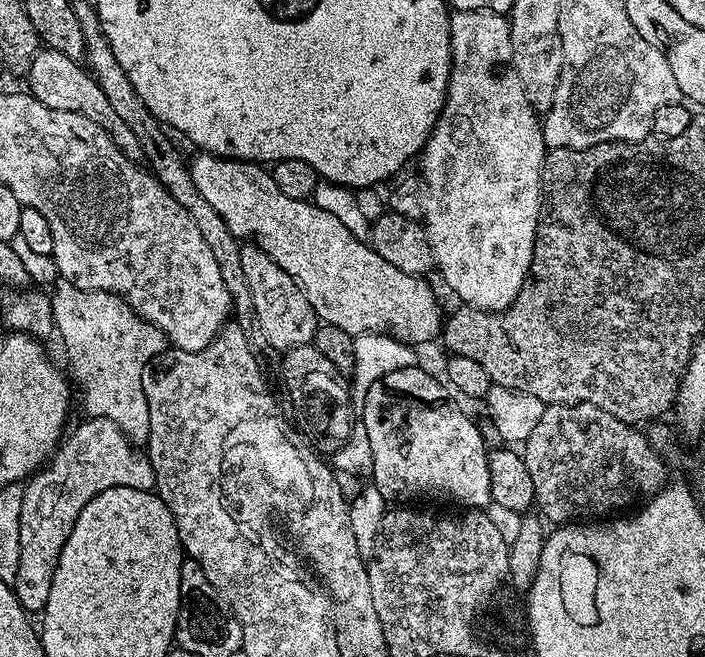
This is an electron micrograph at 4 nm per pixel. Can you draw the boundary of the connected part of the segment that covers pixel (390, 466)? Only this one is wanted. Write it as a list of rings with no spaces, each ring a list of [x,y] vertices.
[[[413,366],[394,370],[370,386],[362,402],[362,430],[366,438],[370,438],[374,458],[371,483],[388,502],[416,502],[419,496],[445,496],[448,500],[464,504],[460,506],[468,510],[487,509],[492,504],[489,449],[484,448],[484,436],[479,426],[458,405],[448,401],[449,389],[441,384],[430,373],[423,372],[420,366]]]

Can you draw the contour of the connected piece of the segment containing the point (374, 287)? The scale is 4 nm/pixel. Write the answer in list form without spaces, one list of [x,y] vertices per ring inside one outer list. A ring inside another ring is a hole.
[[[197,151],[196,157],[190,160],[190,169],[193,180],[198,191],[214,210],[222,216],[222,221],[226,222],[226,226],[233,232],[240,242],[251,242],[256,247],[262,249],[266,254],[270,254],[270,258],[274,262],[278,262],[278,266],[282,266],[282,270],[286,270],[286,274],[293,276],[299,284],[301,290],[306,294],[306,298],[310,302],[310,306],[316,311],[317,317],[323,323],[330,326],[338,326],[338,330],[346,330],[354,338],[364,335],[366,332],[382,332],[390,336],[396,337],[397,340],[403,340],[405,344],[419,346],[427,340],[432,340],[441,335],[442,332],[442,316],[439,316],[436,311],[439,310],[440,304],[436,301],[436,292],[427,284],[427,279],[424,276],[415,276],[414,274],[406,274],[406,270],[398,270],[398,266],[390,266],[390,262],[386,262],[386,258],[378,255],[372,247],[365,241],[359,240],[338,220],[333,214],[322,210],[318,205],[307,200],[295,201],[294,198],[288,198],[285,194],[279,192],[278,186],[275,184],[273,173],[267,167],[261,166],[259,163],[251,160],[229,160],[227,156],[213,156],[210,152]]]

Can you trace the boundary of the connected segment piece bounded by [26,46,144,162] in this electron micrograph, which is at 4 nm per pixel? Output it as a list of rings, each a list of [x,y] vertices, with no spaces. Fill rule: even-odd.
[[[41,47],[32,64],[26,73],[26,79],[30,87],[31,95],[36,97],[38,102],[50,106],[50,110],[66,110],[67,112],[81,112],[90,122],[98,122],[112,136],[114,141],[126,154],[126,158],[137,162],[144,160],[142,146],[139,145],[138,138],[134,131],[126,126],[126,122],[118,115],[117,111],[110,106],[110,101],[103,94],[102,86],[98,84],[93,73],[89,71],[83,63],[76,63],[52,48]]]

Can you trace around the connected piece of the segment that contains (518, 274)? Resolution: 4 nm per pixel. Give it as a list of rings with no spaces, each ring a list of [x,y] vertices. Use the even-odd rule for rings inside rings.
[[[479,8],[478,10],[466,10],[465,12],[453,11],[451,18],[452,73],[448,83],[448,97],[418,160],[418,164],[424,167],[422,184],[426,189],[422,223],[428,229],[428,241],[432,247],[435,271],[437,273],[440,271],[440,276],[448,283],[449,290],[460,299],[459,303],[470,308],[481,308],[487,312],[505,312],[514,302],[514,298],[518,298],[525,280],[528,279],[528,269],[532,267],[532,251],[536,245],[536,227],[538,227],[542,219],[542,181],[546,155],[546,132],[540,129],[540,124],[536,121],[539,120],[538,114],[528,100],[526,90],[522,86],[522,78],[512,61],[509,17],[498,12],[489,12]]]

